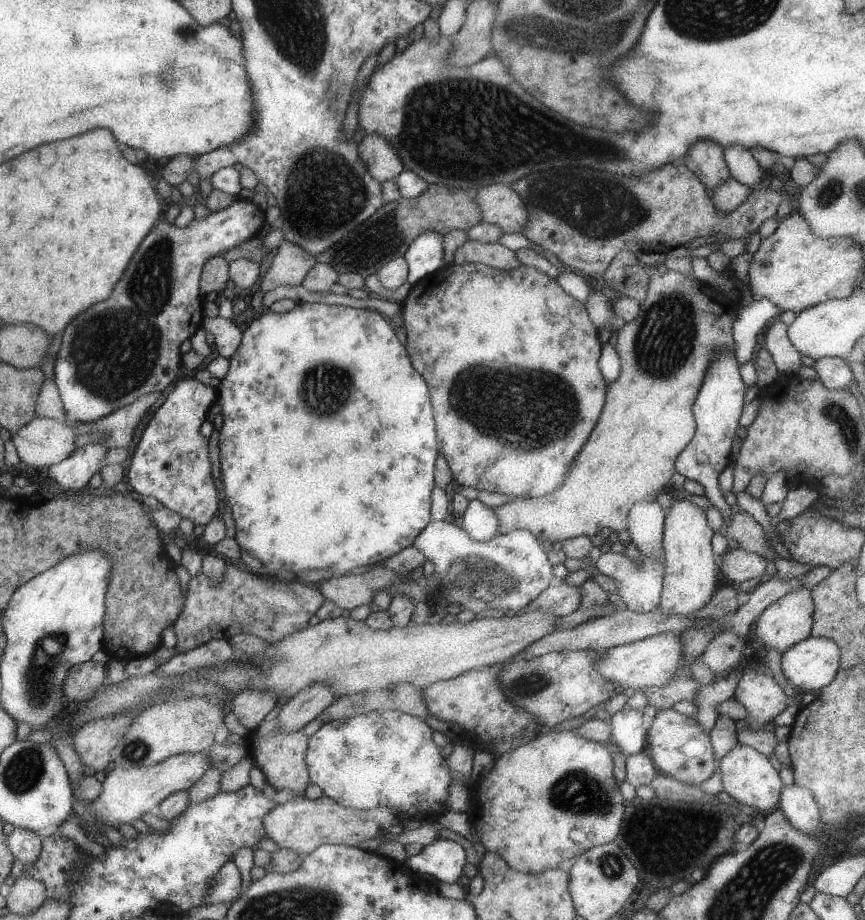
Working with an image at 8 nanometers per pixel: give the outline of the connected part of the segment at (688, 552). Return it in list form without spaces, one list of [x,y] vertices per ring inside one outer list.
[[[681,492],[678,500],[666,512],[662,543],[665,574],[657,610],[668,615],[688,617],[705,608],[721,584],[711,542],[715,532],[706,519],[706,512],[690,499],[681,498]]]

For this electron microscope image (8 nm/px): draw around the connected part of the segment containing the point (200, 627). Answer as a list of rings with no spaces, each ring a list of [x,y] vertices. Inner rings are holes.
[[[237,562],[227,566],[225,580],[216,587],[202,574],[191,578],[183,615],[173,625],[178,642],[174,654],[187,653],[217,639],[232,641],[238,633],[250,633],[268,644],[280,641],[287,635],[305,630],[310,618],[319,612],[326,598],[317,586],[299,580],[282,584],[270,576],[255,576]]]

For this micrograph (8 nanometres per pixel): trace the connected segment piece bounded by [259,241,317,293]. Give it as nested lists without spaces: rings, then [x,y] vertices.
[[[281,242],[277,250],[272,266],[260,280],[260,292],[268,293],[285,285],[302,285],[317,264],[314,255],[292,242]]]

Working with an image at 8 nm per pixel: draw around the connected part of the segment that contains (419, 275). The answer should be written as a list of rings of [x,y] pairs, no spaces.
[[[427,231],[417,238],[403,257],[410,266],[407,287],[422,282],[425,277],[437,272],[443,264],[443,237]]]

